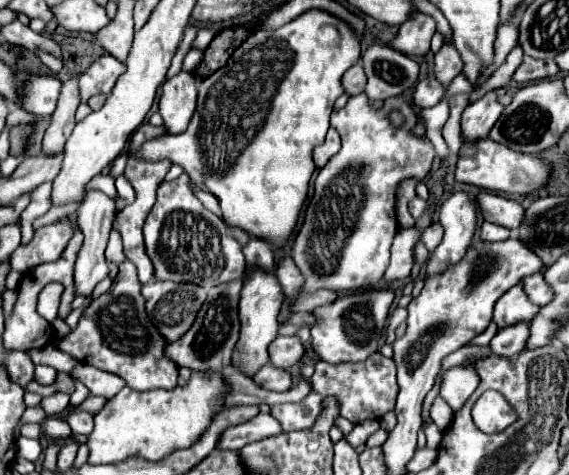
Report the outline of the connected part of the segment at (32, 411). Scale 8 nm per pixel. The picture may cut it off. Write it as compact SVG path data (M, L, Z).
M36 405L36 407L28 407L26 411L24 411L24 415L22 415L22 419L20 419L20 423L18 423L18 427L22 425L22 423L40 423L40 421L44 421L46 419L46 411L42 409L42 405Z

